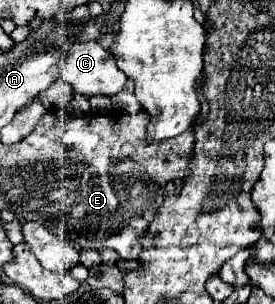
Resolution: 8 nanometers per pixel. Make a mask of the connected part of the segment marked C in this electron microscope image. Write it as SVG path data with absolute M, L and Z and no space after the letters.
M76 40L76 42L72 42L70 48L62 50L60 66L62 66L64 80L72 86L72 90L74 92L80 92L80 94L84 94L88 98L90 96L96 96L96 94L114 96L126 84L126 74L122 70L118 70L114 56L108 54L96 40L90 40L90 42Z

